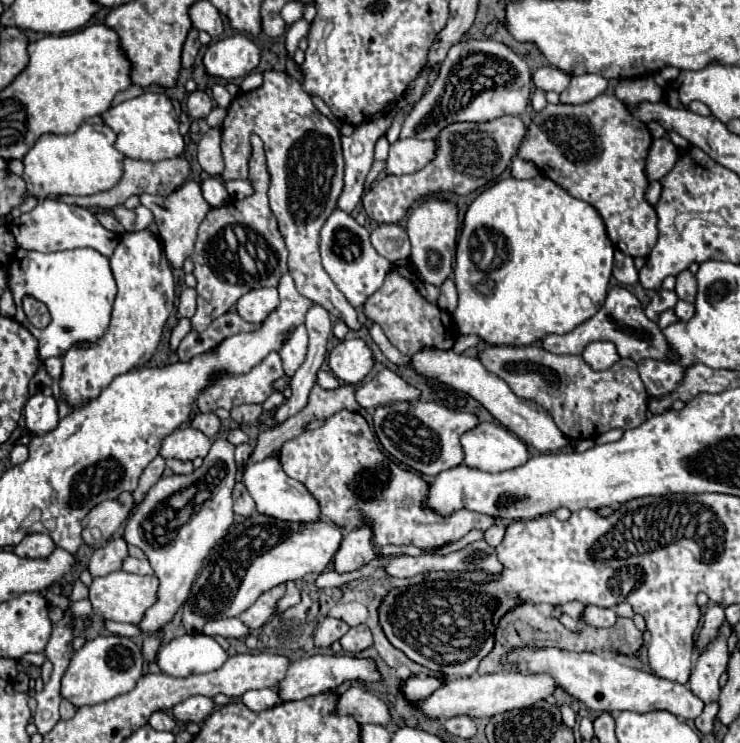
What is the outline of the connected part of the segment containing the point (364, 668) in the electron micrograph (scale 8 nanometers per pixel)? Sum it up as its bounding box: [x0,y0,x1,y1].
[277,654,381,700]

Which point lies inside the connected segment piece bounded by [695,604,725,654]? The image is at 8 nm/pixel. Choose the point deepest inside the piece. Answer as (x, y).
(714, 617)

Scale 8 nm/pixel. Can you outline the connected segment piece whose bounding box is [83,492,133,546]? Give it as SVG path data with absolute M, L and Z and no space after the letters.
M123 492L115 500L105 500L97 504L85 518L83 518L83 540L89 546L95 546L97 540L93 536L93 528L99 528L99 544L107 542L121 524L129 518L133 510L133 494Z

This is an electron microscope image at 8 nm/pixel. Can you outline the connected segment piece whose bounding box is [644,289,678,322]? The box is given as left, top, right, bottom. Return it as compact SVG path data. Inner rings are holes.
M659 290L644 309L646 316L655 322L660 314L670 308L674 308L678 301L678 296L674 291Z

